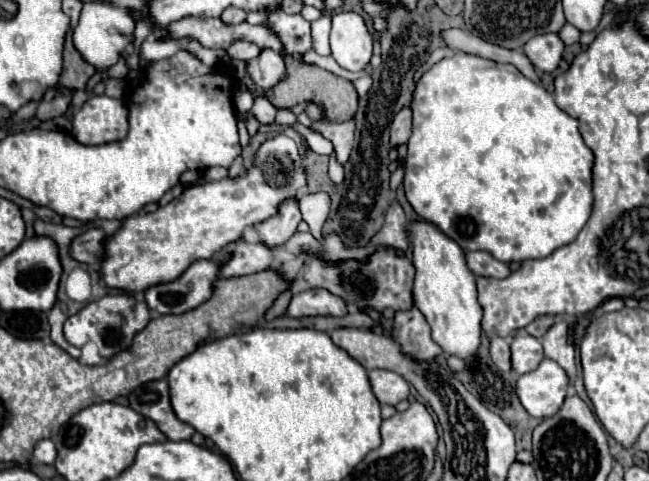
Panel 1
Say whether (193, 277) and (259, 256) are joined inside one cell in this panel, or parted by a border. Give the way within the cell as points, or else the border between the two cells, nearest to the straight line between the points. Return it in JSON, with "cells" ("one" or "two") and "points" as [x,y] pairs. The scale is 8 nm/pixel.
{"cells":"two","points":[[219,276],[220,267],[222,266],[222,263],[229,257],[228,253]]}

